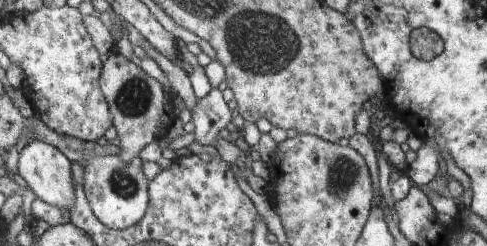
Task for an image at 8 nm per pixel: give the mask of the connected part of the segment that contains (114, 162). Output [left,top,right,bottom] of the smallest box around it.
[83,154,149,230]

